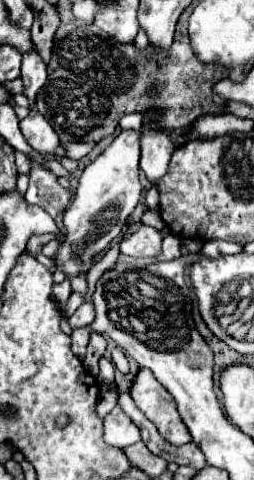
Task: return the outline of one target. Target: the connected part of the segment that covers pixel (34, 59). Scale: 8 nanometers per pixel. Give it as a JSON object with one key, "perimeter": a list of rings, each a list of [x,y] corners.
{"perimeter":[[[37,50],[29,52],[29,56],[23,56],[23,66],[21,66],[21,80],[23,80],[23,94],[27,96],[29,104],[35,104],[35,96],[39,92],[39,88],[45,84],[47,80],[47,66],[41,60],[41,56],[37,54]]]}

